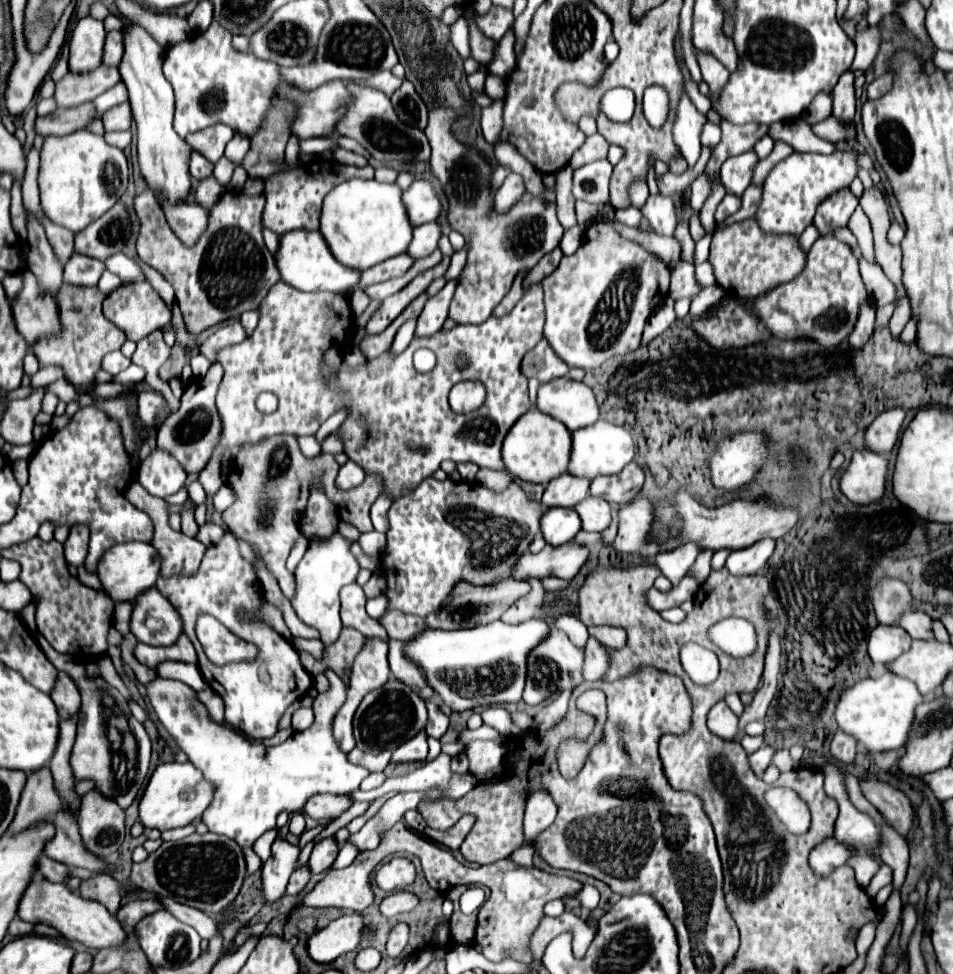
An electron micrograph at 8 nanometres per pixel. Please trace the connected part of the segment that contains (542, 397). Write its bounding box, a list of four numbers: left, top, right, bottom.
[536,376,600,432]

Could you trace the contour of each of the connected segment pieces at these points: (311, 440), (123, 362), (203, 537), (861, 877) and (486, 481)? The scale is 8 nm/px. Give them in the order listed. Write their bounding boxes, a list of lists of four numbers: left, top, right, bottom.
[[298,436,320,458],[101,352,130,376],[196,522,224,548],[848,852,880,888],[476,470,512,492]]

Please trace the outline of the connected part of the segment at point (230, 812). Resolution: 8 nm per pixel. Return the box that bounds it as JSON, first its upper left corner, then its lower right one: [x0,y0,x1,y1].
[148,670,370,848]

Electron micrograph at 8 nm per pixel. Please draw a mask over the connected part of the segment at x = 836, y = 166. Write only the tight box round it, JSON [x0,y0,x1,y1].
[756,150,874,236]

